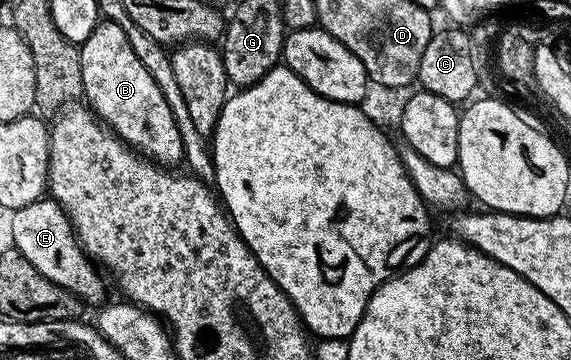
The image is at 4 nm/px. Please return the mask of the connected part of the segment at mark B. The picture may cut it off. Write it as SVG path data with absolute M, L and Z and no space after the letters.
M107 22L97 24L90 38L79 45L79 50L83 99L87 107L141 156L161 166L176 166L184 156L184 140L180 137L176 116L151 70L136 57L123 26Z

